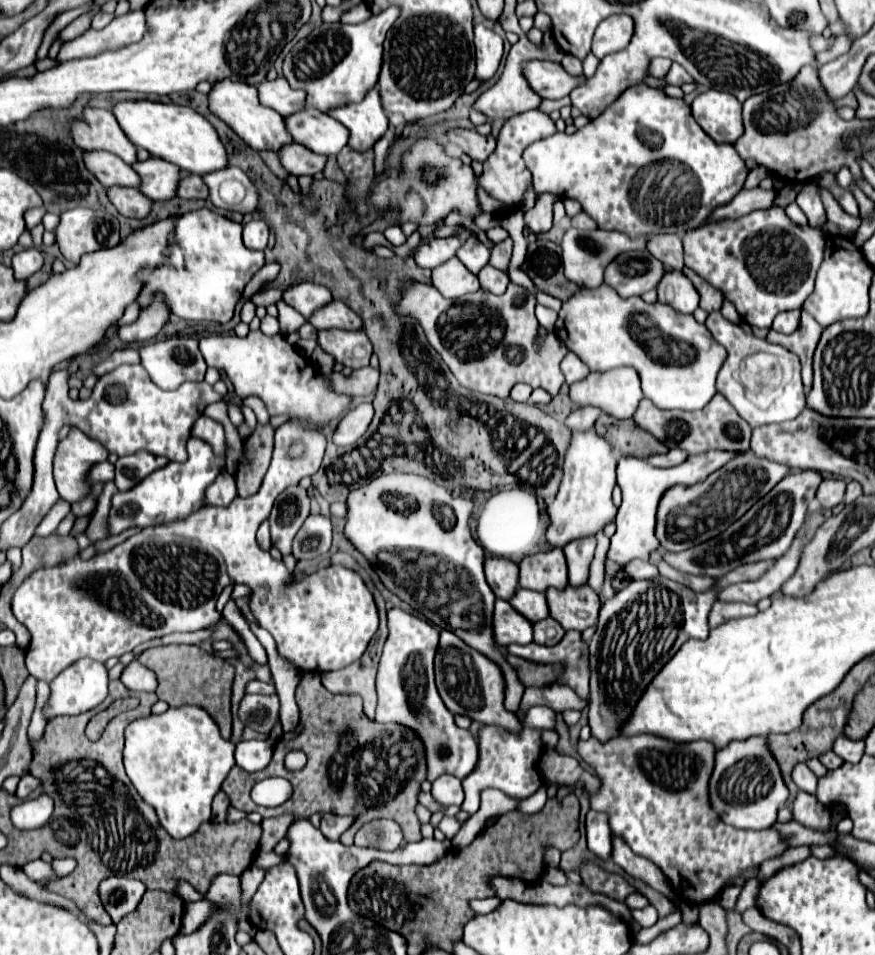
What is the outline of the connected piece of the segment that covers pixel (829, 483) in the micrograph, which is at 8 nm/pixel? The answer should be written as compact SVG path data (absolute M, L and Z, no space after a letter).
M827 478L821 482L819 490L817 490L817 500L823 508L833 508L839 502L843 502L845 496L845 482L843 480L833 480Z

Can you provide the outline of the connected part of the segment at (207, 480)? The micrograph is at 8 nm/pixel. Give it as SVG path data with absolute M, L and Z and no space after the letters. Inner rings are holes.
M189 438L187 452L189 452L187 462L183 464L171 462L165 468L151 472L149 478L143 478L143 482L139 482L139 486L133 486L123 494L113 494L111 512L107 518L109 536L117 536L129 528L147 528L147 526L167 524L167 522L185 518L203 506L205 490L225 468L225 460L221 456L215 456L211 446L199 438Z

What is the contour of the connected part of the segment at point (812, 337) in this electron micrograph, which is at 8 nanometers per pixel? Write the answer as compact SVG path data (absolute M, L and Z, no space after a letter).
M801 314L801 326L793 332L793 334L779 334L775 330L769 330L767 340L769 342L779 342L783 348L795 352L801 360L801 376L803 376L803 384L805 384L805 392L811 390L811 382L813 382L813 352L815 346L819 342L819 336L823 332L823 326L819 326L809 314Z

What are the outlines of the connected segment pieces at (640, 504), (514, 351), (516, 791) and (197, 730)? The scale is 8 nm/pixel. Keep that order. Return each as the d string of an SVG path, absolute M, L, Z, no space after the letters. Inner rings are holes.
M709 450L707 454L689 456L683 464L673 468L655 468L647 460L639 460L631 456L621 458L617 464L617 484L623 490L623 500L621 500L621 506L617 508L617 516L615 516L617 530L611 536L611 546L607 550L605 560L613 560L621 568L625 568L635 558L649 560L651 552L659 548L659 542L655 538L655 510L661 494L673 484L691 486L691 484L703 482L711 472L719 470L723 464L727 464L735 456L737 454L731 454L731 450Z
M411 282L393 308L399 316L411 316L423 324L429 344L469 390L507 398L509 390L523 382L531 388L545 388L555 396L563 384L559 364L567 354L567 346L551 334L539 352L533 348L539 326L535 318L535 296L513 282L501 296L477 290L457 300L443 298L431 284Z
M535 706L527 710L523 730L521 734L511 734L499 726L485 726L479 732L479 764L477 770L471 772L463 780L465 800L461 804L461 810L467 814L475 814L479 810L479 792L483 788L497 788L505 792L507 796L521 800L531 794L535 794L541 786L541 774L537 768L539 756L541 756L541 730L555 726L555 712L547 706Z
M179 706L127 726L123 764L141 798L157 810L161 826L173 838L185 838L211 818L213 796L235 766L233 750L235 744L221 738L215 720L203 708Z

